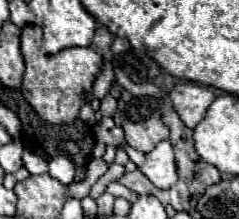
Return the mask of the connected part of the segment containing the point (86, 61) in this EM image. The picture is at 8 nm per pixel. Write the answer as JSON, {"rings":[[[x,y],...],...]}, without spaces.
{"rings":[[[34,24],[22,28],[22,58],[26,64],[22,94],[36,110],[36,114],[48,124],[72,124],[78,118],[78,110],[86,100],[86,94],[92,92],[92,84],[100,74],[104,58],[92,48],[66,48],[54,56],[40,52],[42,30]]]}

